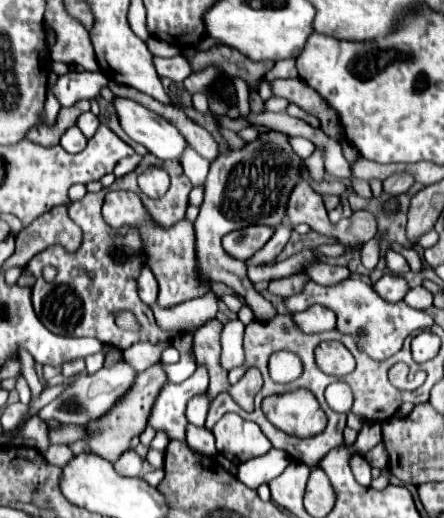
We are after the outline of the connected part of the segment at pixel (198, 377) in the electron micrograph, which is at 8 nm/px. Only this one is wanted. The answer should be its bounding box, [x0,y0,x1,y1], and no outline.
[150,367,208,441]

